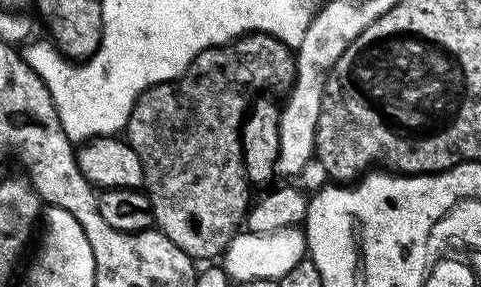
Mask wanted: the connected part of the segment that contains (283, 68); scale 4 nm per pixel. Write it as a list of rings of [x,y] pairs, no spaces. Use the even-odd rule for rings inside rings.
[[[244,34],[233,42],[200,52],[181,76],[172,82],[161,82],[148,88],[136,100],[130,119],[126,122],[124,138],[134,149],[136,156],[140,156],[140,164],[144,168],[142,186],[146,197],[150,199],[154,226],[188,257],[195,260],[217,259],[214,257],[217,254],[219,257],[231,238],[239,233],[248,209],[248,183],[242,163],[240,137],[244,107],[248,99],[259,92],[285,91],[289,88],[294,83],[295,57],[295,51],[291,47],[279,38],[273,38],[271,34]]]

